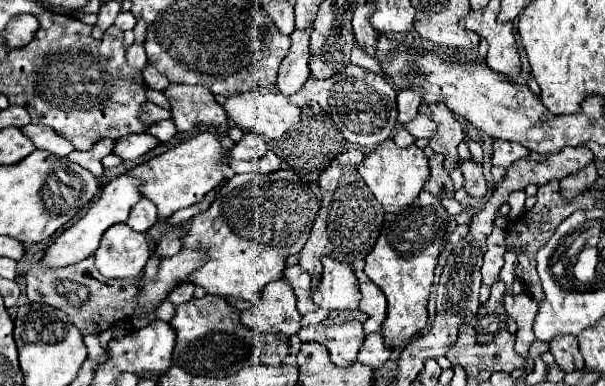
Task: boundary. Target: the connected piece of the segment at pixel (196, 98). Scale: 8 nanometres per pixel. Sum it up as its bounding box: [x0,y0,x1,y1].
[162,85,232,151]

